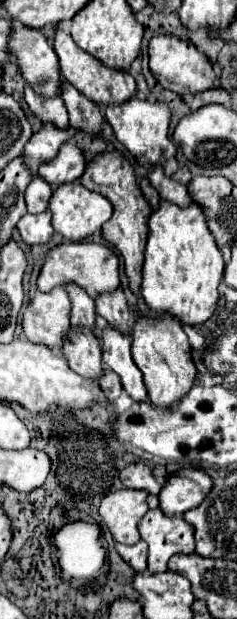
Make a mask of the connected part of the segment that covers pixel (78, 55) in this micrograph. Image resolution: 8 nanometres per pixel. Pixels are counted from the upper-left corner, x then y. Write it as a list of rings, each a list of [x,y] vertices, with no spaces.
[[[56,24],[54,28],[56,28],[54,50],[58,54],[60,74],[70,84],[74,84],[78,90],[82,90],[82,94],[90,96],[90,100],[94,100],[98,104],[122,104],[124,100],[130,100],[136,94],[136,82],[134,82],[134,78],[132,78],[132,74],[128,70],[116,70],[116,68],[104,66],[98,58],[84,52],[82,48],[78,48],[76,42],[72,40],[72,36],[62,26]]]

